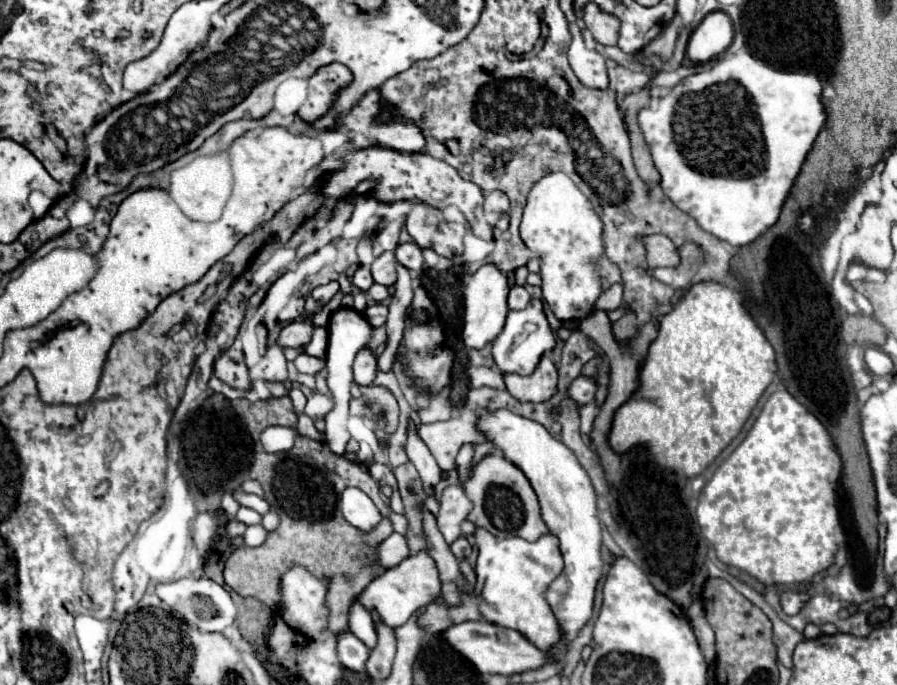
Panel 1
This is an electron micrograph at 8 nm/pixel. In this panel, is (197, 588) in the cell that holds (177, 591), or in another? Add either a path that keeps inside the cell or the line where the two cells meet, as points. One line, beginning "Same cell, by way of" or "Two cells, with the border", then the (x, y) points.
Same cell, by way of (187, 587)

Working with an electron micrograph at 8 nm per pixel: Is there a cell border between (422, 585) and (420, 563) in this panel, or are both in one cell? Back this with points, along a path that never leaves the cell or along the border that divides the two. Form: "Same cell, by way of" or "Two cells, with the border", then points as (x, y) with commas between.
Same cell, by way of (420, 574)

